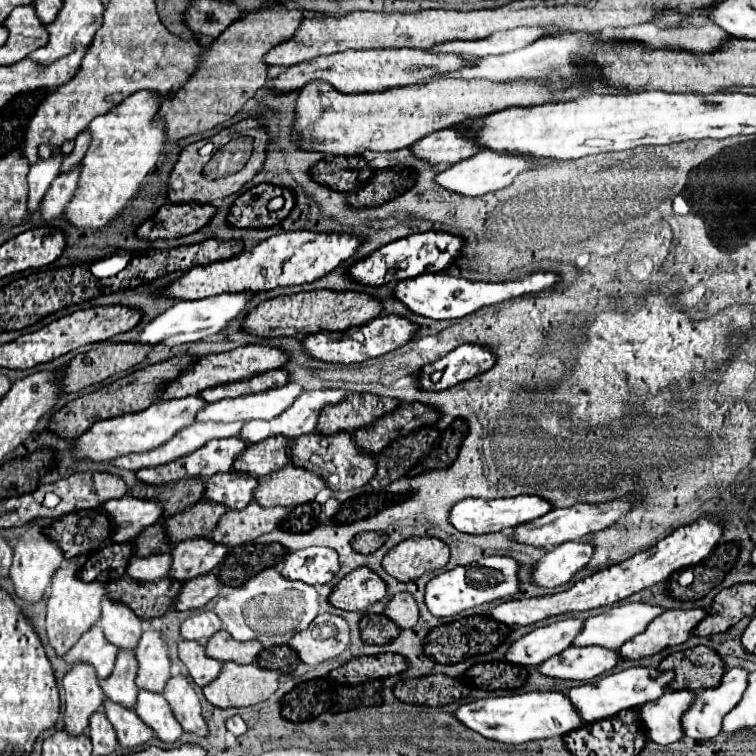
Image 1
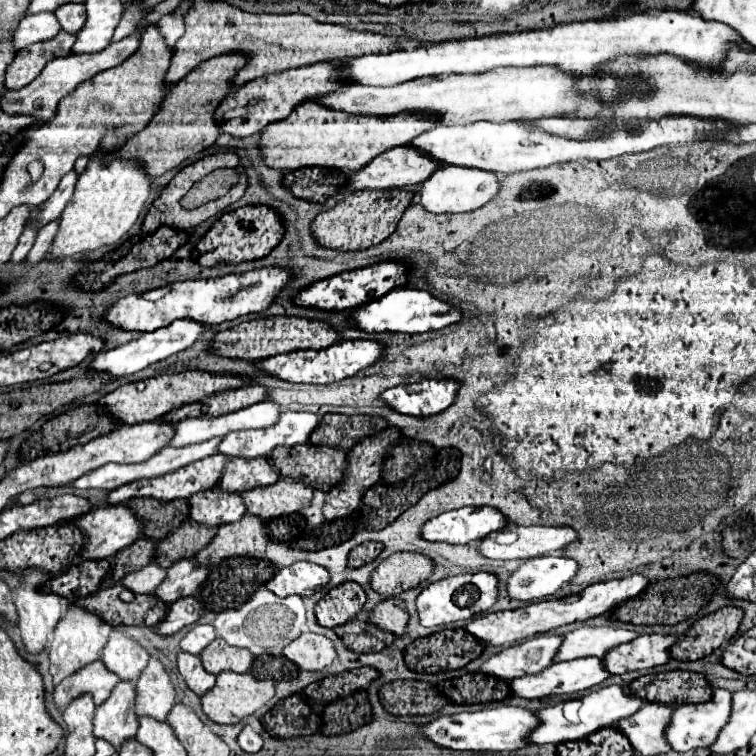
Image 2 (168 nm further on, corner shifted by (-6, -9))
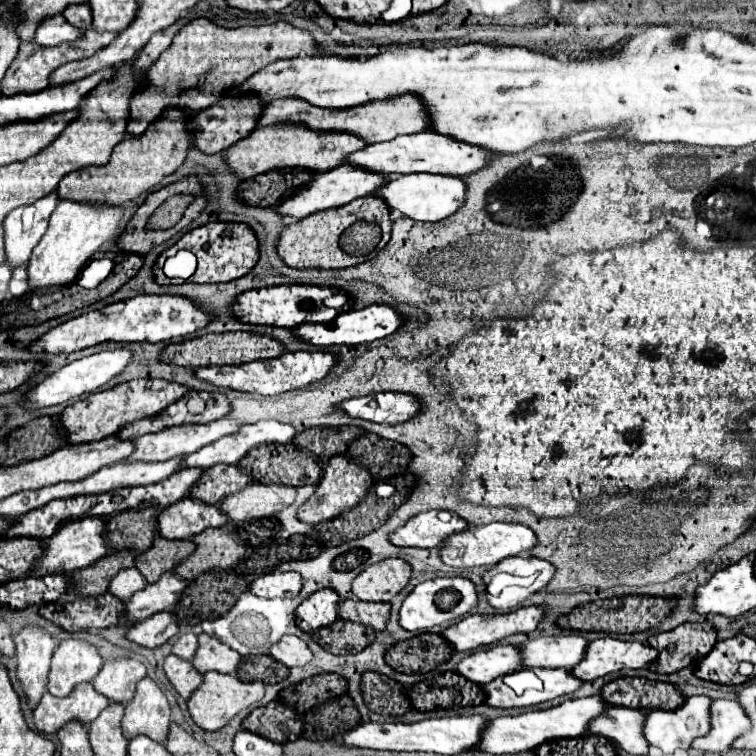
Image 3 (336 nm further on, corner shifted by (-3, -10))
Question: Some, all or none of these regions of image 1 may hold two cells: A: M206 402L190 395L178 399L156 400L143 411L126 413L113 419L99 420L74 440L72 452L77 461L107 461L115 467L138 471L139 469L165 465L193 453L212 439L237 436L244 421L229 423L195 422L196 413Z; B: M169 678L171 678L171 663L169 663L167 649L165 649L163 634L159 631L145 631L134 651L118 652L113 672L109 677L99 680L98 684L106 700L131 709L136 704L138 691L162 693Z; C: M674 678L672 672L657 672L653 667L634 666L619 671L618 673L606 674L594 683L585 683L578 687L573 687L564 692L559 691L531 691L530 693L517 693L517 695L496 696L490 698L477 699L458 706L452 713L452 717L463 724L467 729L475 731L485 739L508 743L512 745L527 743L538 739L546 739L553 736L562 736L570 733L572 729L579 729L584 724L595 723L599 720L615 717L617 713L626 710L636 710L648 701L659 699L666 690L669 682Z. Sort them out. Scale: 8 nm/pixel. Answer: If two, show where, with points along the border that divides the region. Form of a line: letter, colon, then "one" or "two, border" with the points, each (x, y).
A: two, border (194, 422), (183, 426), (171, 438), (151, 450), (130, 452), (112, 458), (109, 461)
B: two, border (134, 651), (137, 662), (135, 684), (139, 690)
C: two, border (564, 692), (563, 694), (584, 723)

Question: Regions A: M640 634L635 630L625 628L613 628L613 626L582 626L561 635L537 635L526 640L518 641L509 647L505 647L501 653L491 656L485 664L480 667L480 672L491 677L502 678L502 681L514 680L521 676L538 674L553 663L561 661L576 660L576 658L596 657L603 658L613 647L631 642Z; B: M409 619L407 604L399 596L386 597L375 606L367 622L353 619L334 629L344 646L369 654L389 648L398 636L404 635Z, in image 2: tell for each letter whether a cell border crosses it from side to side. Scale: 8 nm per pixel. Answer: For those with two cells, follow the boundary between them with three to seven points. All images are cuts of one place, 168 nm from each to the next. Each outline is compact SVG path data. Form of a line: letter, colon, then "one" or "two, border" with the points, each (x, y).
A: two, border (564, 636), (553, 656), (554, 662)
B: two, border (368, 621), (370, 620), (397, 636)

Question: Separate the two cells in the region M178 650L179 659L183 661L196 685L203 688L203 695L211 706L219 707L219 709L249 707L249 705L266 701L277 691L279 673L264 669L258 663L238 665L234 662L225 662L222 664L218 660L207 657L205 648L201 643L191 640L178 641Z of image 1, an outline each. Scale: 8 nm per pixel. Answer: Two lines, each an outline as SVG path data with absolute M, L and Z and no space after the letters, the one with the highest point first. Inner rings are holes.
M178 641L178 656L183 661L192 680L199 687L209 685L221 671L222 663L207 657L205 648L196 641Z
M223 663L219 675L202 687L205 699L219 709L241 708L266 701L277 691L279 673L264 669L258 663L238 665Z

